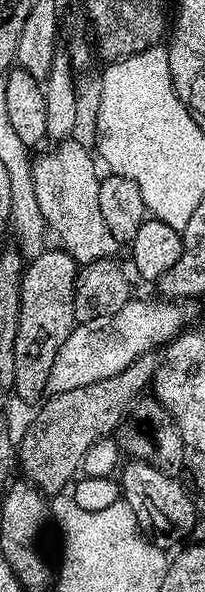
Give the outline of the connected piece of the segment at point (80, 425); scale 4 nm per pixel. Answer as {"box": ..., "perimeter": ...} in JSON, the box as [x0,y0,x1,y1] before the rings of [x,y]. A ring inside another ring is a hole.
{"box":[18,354,158,497],"perimeter":[[[155,354],[143,355],[138,357],[138,361],[134,361],[126,369],[122,369],[122,373],[118,373],[114,377],[103,379],[94,385],[70,389],[66,393],[49,394],[39,404],[39,406],[41,405],[40,412],[33,417],[28,432],[21,439],[19,436],[18,439],[18,467],[21,472],[24,470],[23,478],[39,491],[44,492],[45,496],[51,497],[61,494],[77,478],[83,465],[83,458],[90,445],[94,445],[100,438],[111,436],[128,418],[137,400],[151,388],[157,366],[158,359]],[[48,458],[52,458],[52,483],[48,483]]]}

